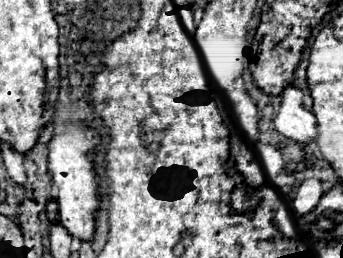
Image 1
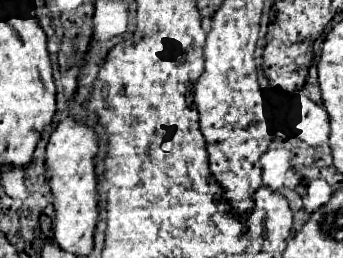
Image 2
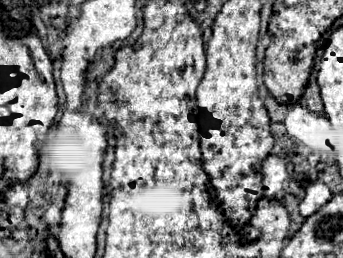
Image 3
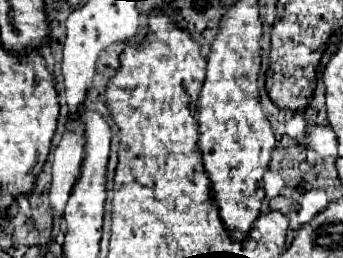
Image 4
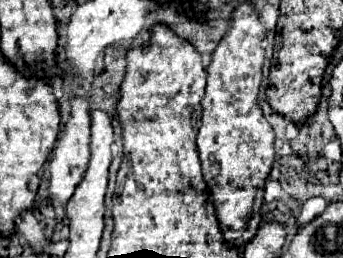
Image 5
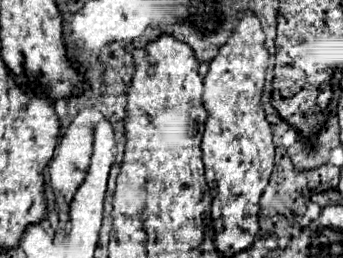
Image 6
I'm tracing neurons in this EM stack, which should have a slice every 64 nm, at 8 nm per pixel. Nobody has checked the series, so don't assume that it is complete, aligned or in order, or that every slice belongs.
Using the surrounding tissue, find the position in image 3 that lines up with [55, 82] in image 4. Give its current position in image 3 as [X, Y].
[55, 81]

